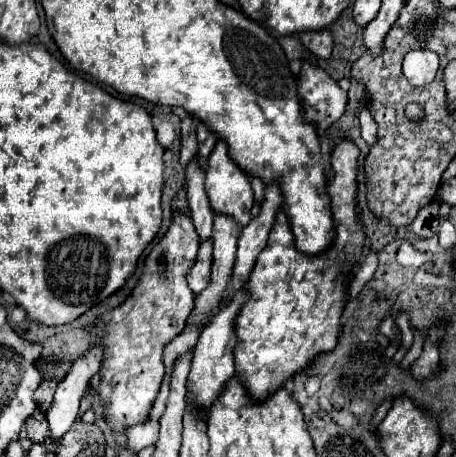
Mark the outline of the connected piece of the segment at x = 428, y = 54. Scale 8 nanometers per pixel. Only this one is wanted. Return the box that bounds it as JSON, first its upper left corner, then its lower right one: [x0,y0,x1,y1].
[402,49,438,87]

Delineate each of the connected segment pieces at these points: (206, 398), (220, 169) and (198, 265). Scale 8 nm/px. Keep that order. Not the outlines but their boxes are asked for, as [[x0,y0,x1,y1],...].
[[186,285,248,407],[206,139,254,225],[186,239,212,293]]

